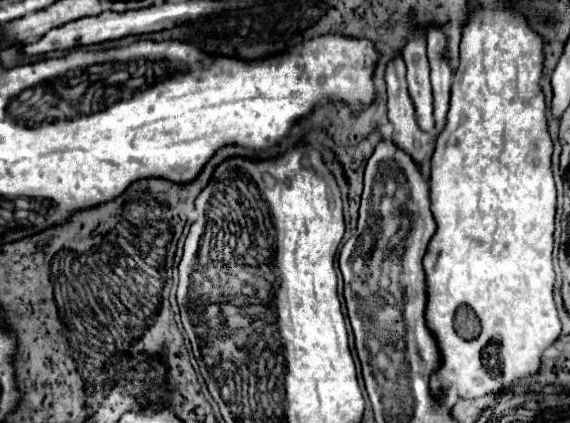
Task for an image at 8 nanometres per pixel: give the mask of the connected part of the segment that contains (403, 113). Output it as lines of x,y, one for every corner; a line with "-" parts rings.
396,55
386,65
386,85
388,85
388,119
394,125
392,141
412,155
418,165
430,153
430,135
424,133
416,123
414,103
410,103
410,93
406,85
406,65
402,55

